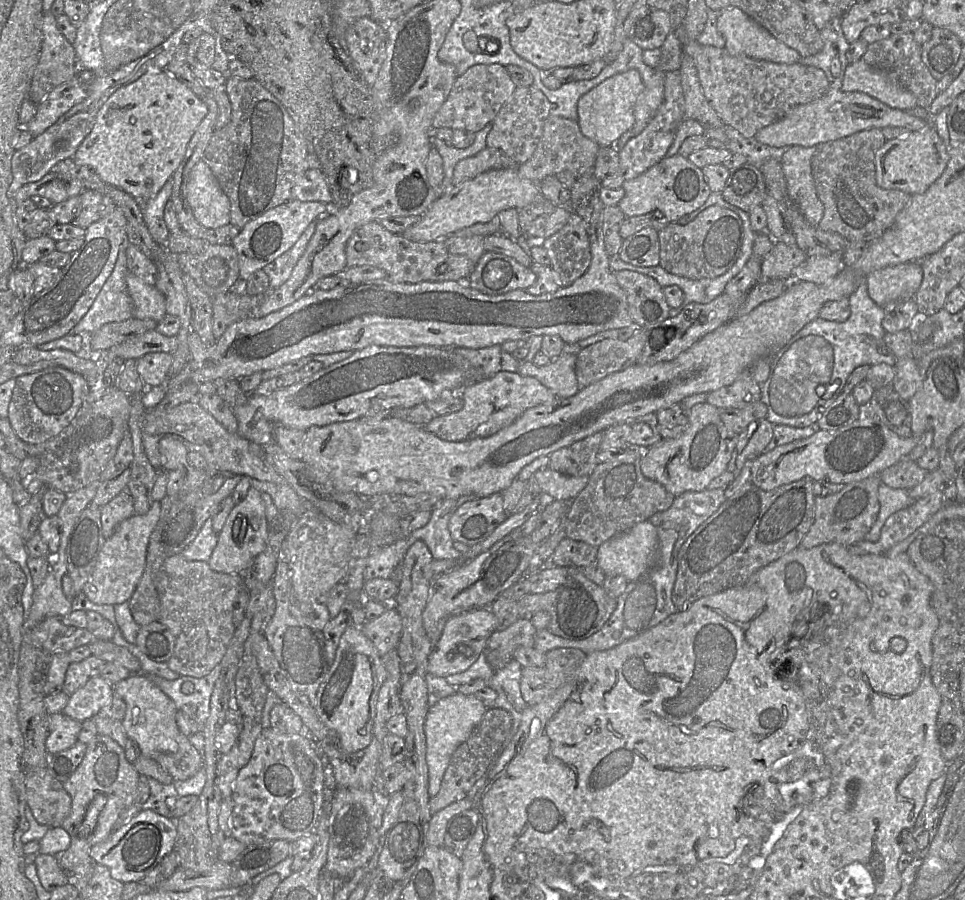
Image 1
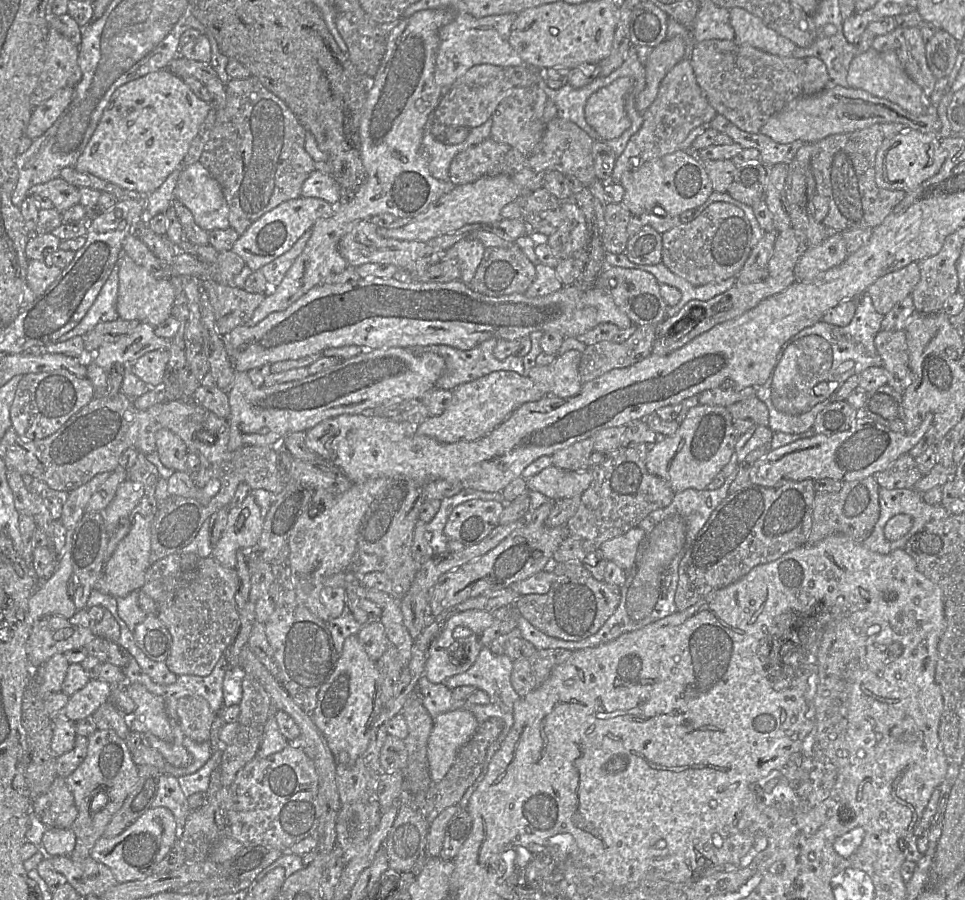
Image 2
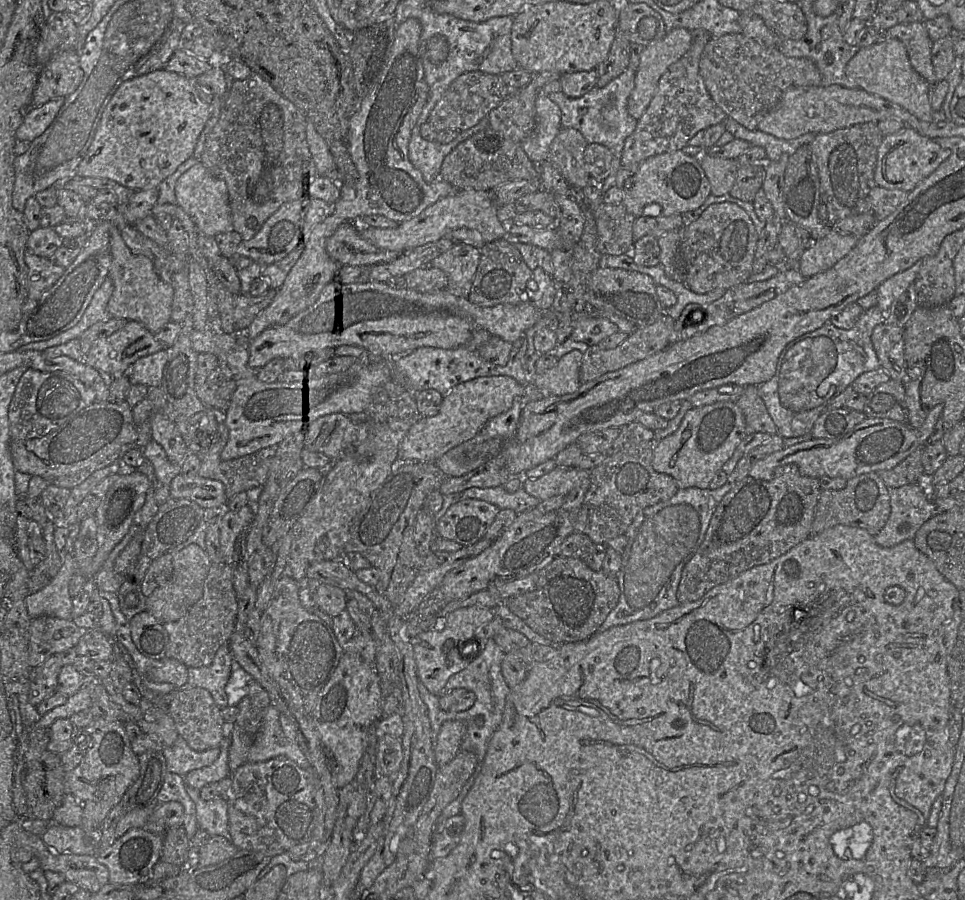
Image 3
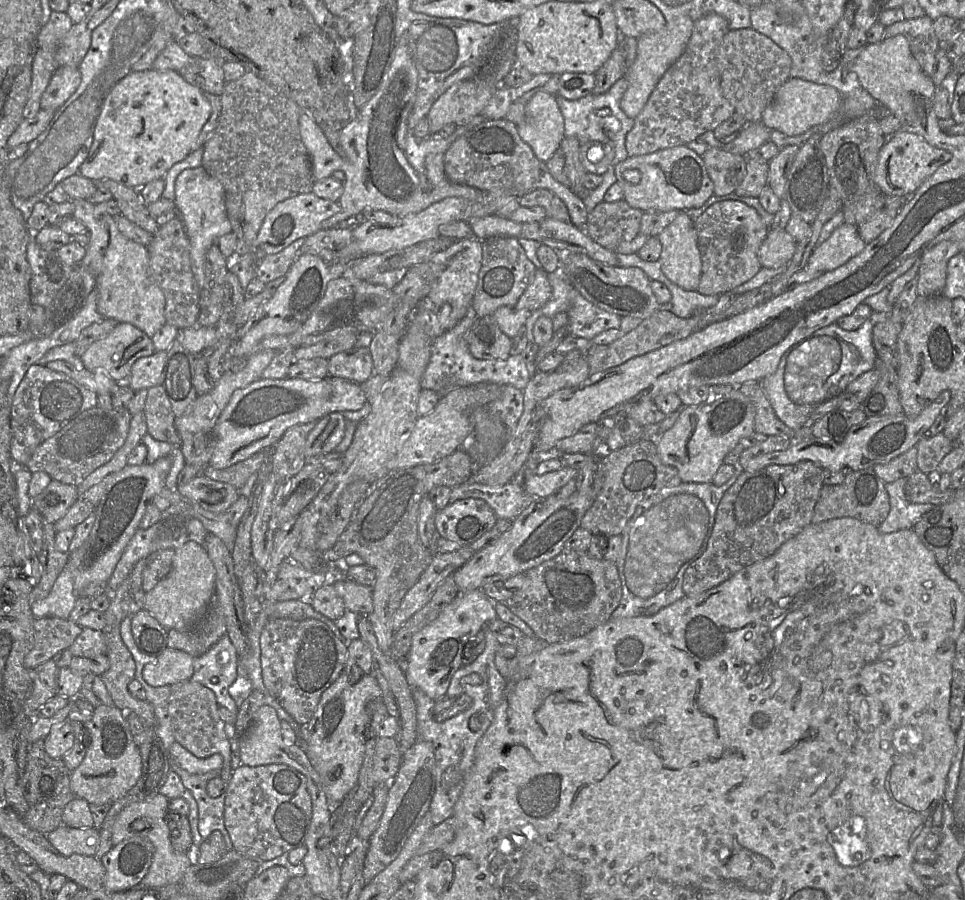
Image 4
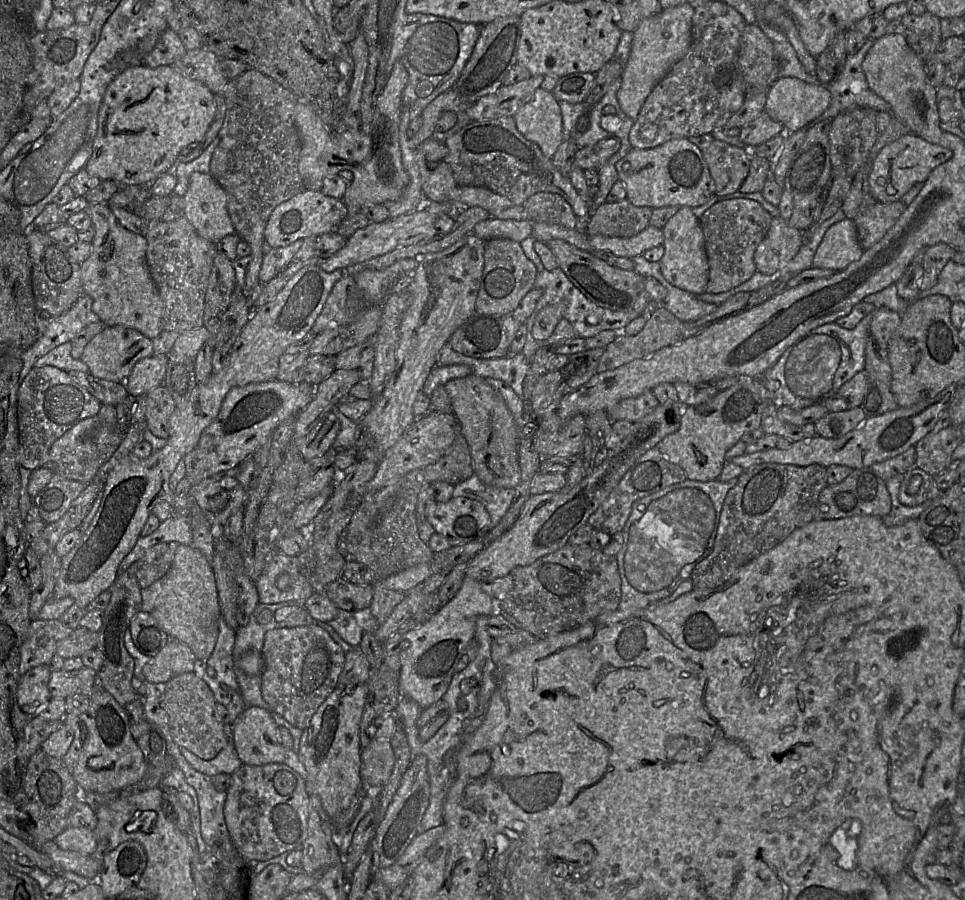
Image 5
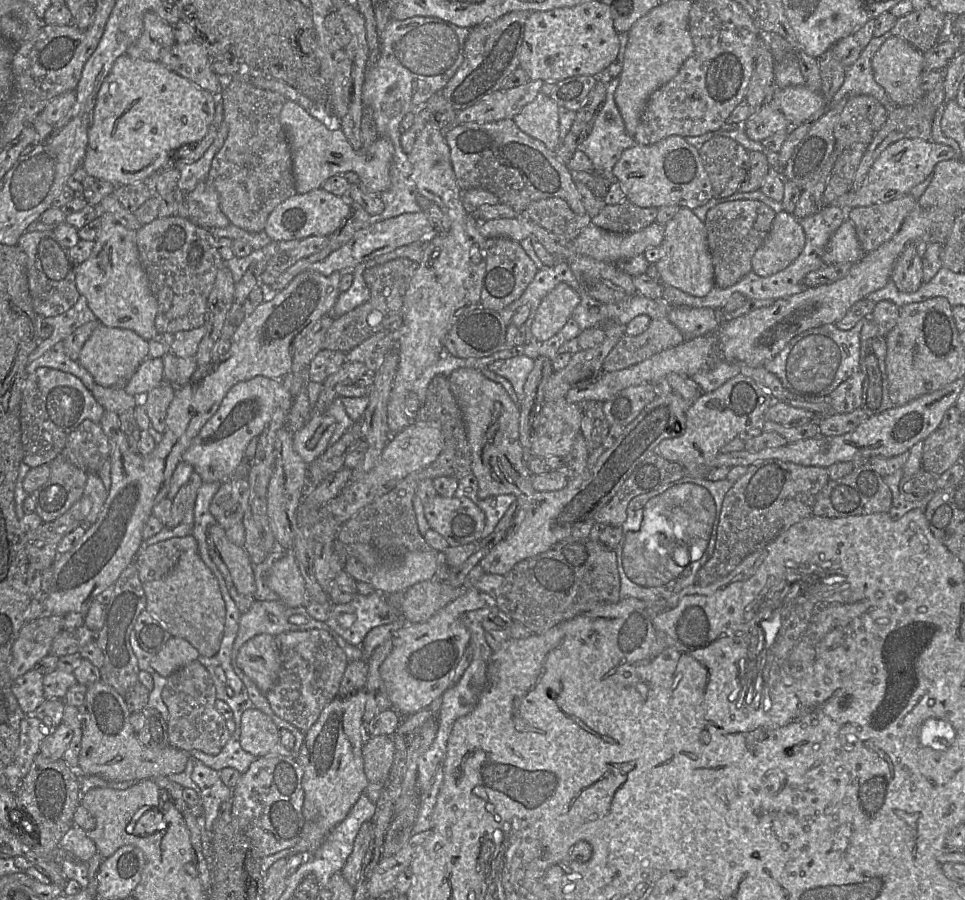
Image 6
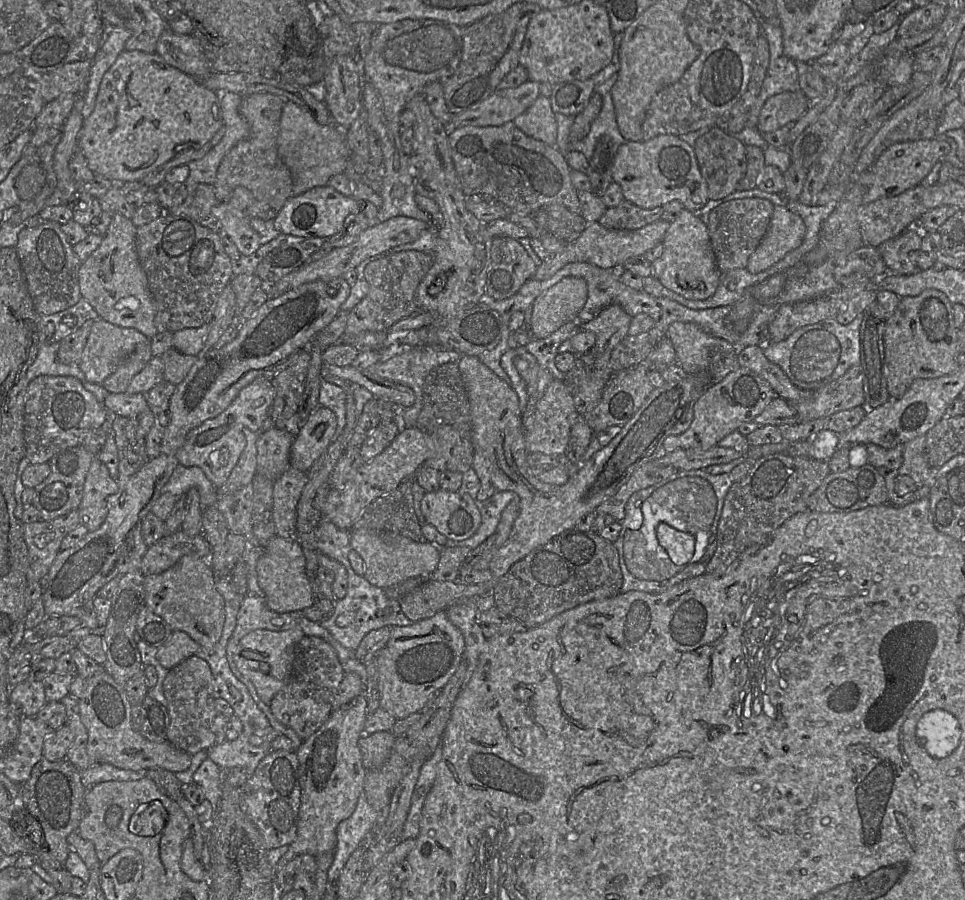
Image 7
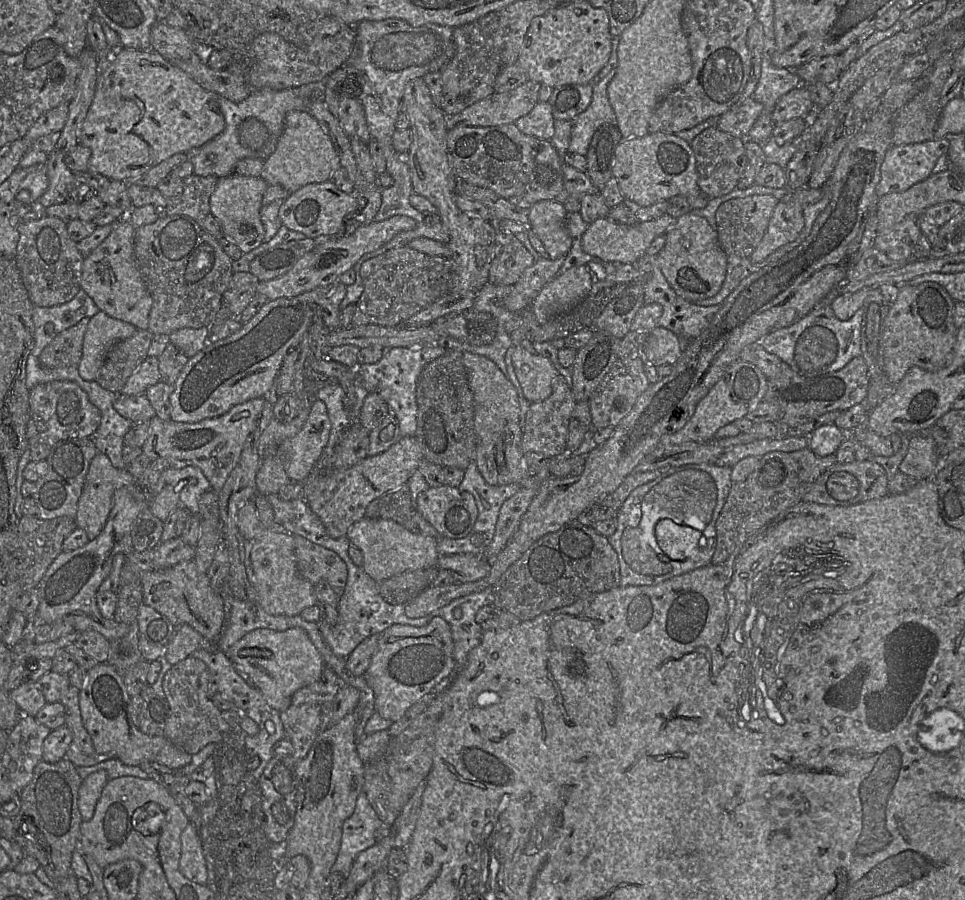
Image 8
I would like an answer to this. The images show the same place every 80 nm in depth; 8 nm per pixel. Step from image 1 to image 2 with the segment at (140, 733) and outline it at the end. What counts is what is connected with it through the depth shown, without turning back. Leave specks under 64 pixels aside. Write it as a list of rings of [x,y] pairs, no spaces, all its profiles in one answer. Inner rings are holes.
[[[138,683],[126,684],[126,689],[135,703],[135,710],[127,716],[129,730],[141,734],[148,732],[165,742],[173,742],[164,699]]]

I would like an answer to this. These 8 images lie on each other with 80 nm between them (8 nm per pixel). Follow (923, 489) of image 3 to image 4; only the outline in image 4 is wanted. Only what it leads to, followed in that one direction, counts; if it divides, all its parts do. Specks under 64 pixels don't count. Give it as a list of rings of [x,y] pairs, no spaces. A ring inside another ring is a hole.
[[[899,478],[892,483],[885,483],[890,499],[890,512],[878,527],[882,534],[889,534],[903,529],[913,529],[922,516],[932,510],[930,503],[916,504],[907,500],[905,495],[906,478]]]

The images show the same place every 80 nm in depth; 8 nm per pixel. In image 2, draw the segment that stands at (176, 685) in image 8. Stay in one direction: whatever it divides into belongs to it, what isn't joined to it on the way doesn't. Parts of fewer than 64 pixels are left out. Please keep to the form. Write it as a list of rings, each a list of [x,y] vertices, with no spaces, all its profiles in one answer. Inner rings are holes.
[[[188,695],[177,702],[177,716],[184,735],[196,742],[208,742],[216,713],[199,695]]]

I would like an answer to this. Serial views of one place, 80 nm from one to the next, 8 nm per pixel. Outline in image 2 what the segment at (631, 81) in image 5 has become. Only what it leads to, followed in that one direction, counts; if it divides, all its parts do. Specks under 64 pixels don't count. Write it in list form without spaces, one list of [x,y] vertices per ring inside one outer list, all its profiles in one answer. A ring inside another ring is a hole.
[[[680,36],[665,39],[652,49],[644,65],[646,85],[635,101],[635,107],[638,112],[643,114],[654,102],[661,81],[678,62],[684,59],[685,52],[686,44]]]

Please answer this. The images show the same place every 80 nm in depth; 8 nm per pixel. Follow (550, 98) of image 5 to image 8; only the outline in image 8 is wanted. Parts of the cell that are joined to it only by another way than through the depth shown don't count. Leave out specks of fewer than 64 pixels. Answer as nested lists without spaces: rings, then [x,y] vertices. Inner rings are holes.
[[[538,101],[528,114],[518,118],[514,124],[525,135],[550,140],[555,132],[554,121],[550,103]]]

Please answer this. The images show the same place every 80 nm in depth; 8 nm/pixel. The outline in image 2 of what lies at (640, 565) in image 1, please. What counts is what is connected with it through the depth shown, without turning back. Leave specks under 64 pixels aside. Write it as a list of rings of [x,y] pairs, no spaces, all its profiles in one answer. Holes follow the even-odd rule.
[[[635,527],[623,535],[605,541],[599,548],[606,561],[612,561],[628,572],[636,565],[645,538],[646,532]]]

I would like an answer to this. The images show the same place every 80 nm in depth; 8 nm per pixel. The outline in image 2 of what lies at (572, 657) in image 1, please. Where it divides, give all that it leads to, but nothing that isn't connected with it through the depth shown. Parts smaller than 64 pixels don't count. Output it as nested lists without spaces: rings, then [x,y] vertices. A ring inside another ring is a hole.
[[[566,649],[537,650],[528,658],[513,661],[511,684],[519,697],[539,688],[550,676],[554,667],[565,663],[572,656]]]

